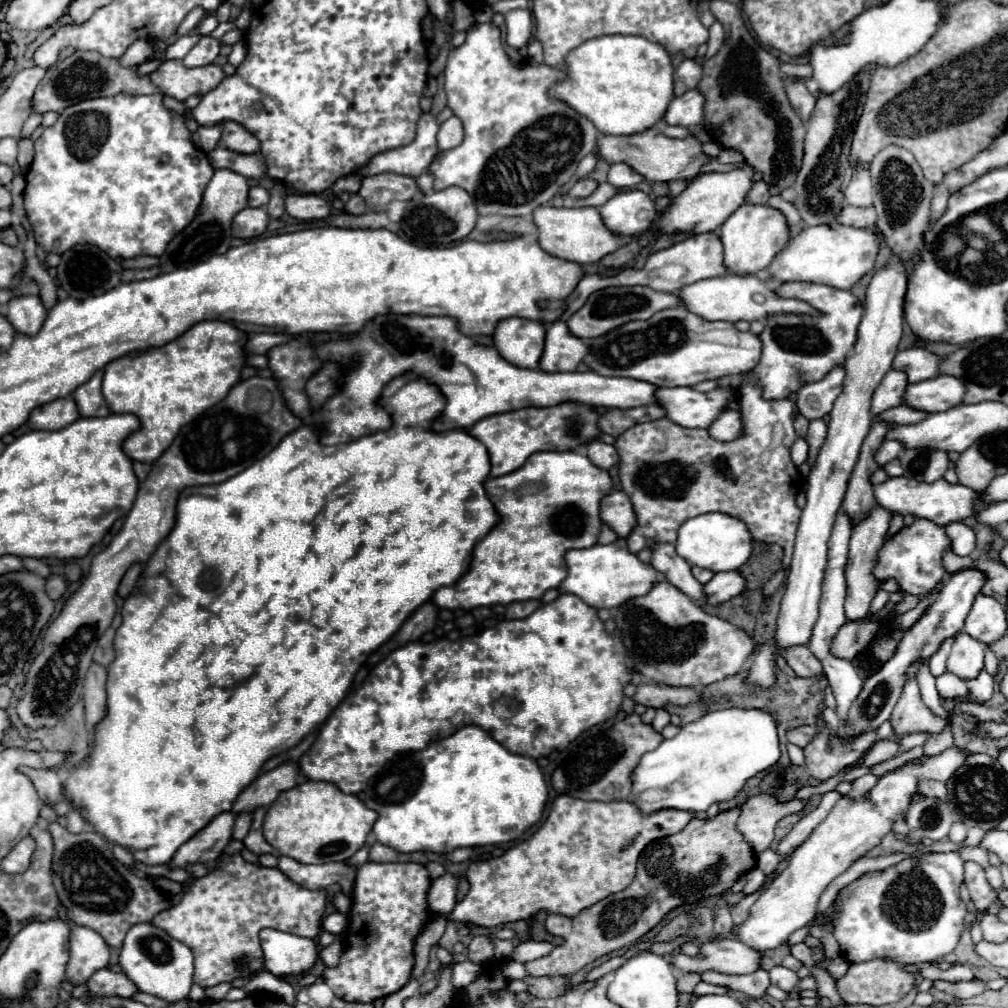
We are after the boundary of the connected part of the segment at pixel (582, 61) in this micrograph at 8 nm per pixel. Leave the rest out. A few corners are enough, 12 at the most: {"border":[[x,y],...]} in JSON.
{"border":[[643,36],[567,56],[551,96],[601,134],[663,120],[673,58]]}

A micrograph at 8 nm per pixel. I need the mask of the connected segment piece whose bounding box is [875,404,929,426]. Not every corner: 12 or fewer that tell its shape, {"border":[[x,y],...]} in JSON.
{"border":[[907,404],[881,412],[875,420],[899,426],[919,424],[929,412]]}

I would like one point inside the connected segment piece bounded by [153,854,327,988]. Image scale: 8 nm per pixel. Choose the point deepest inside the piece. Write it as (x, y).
(219, 916)

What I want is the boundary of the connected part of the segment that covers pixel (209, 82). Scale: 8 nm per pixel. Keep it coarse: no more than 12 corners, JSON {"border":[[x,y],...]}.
{"border":[[167,60],[151,82],[175,100],[205,94],[225,78],[221,66],[187,68]]}

